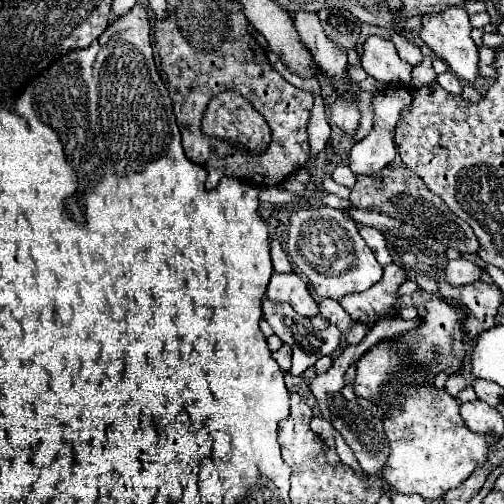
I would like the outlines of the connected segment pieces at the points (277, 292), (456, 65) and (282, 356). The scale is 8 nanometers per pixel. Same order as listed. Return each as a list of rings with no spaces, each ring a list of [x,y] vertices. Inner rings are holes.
[[[291,272],[291,274],[271,274],[267,296],[275,302],[287,302],[305,318],[313,318],[319,314],[319,304],[315,302],[313,294],[309,292],[307,282]]]
[[[451,6],[439,14],[431,14],[423,18],[423,26],[419,30],[419,36],[423,38],[423,42],[443,60],[447,62],[449,70],[453,74],[457,74],[459,78],[467,80],[467,82],[477,82],[479,70],[477,70],[477,62],[479,62],[479,50],[471,38],[471,22],[469,22],[469,14],[465,8],[457,8]]]
[[[281,346],[281,350],[273,352],[273,358],[277,360],[277,364],[283,372],[287,372],[291,368],[291,350],[289,350],[289,346]]]

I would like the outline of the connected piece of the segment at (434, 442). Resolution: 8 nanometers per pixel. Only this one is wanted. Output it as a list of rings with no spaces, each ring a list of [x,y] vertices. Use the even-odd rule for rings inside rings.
[[[415,372],[413,378],[401,378],[395,380],[391,386],[385,390],[383,398],[383,424],[385,424],[385,434],[391,442],[391,456],[389,462],[383,468],[383,480],[397,492],[403,494],[421,494],[425,500],[437,500],[441,498],[447,490],[457,488],[467,480],[467,476],[475,470],[475,466],[483,466],[489,458],[491,448],[499,442],[497,436],[491,434],[473,434],[465,424],[463,418],[459,416],[460,403],[451,398],[445,390],[435,390],[431,376],[423,376],[421,372]]]

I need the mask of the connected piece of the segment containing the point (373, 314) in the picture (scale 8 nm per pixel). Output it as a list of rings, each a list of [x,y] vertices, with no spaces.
[[[389,264],[377,286],[361,294],[347,294],[345,298],[341,298],[339,304],[349,312],[351,318],[359,322],[373,322],[377,316],[393,312],[397,288],[401,282],[405,282],[405,278],[407,276],[399,266]]]

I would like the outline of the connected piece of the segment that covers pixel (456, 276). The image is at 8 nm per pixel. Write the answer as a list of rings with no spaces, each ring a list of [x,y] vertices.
[[[465,258],[461,260],[449,260],[445,266],[445,280],[451,286],[465,286],[475,280],[479,280],[481,268],[475,262],[469,262]]]

